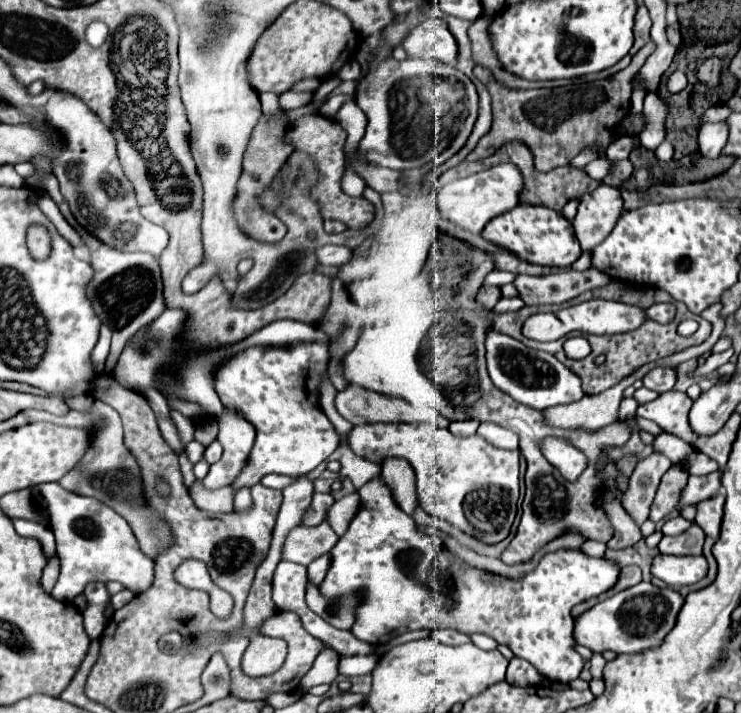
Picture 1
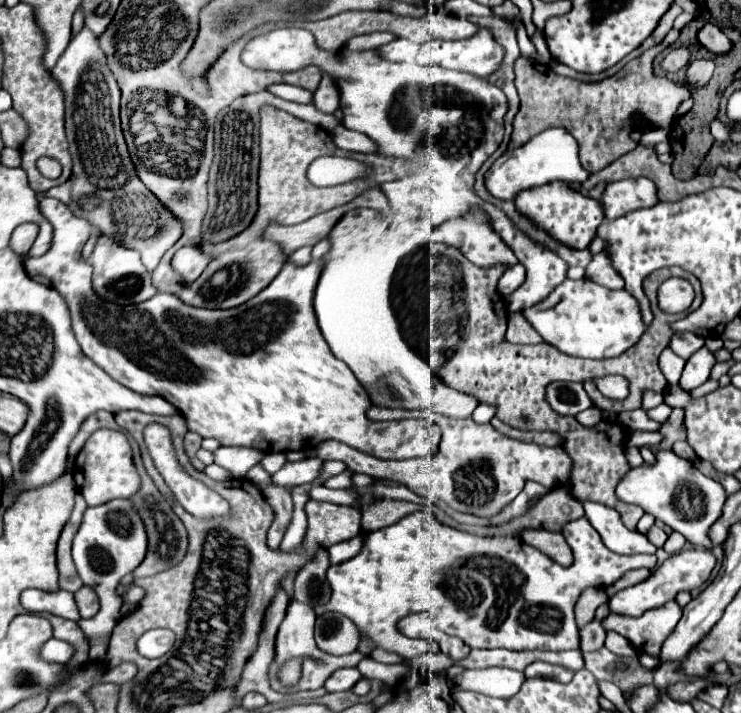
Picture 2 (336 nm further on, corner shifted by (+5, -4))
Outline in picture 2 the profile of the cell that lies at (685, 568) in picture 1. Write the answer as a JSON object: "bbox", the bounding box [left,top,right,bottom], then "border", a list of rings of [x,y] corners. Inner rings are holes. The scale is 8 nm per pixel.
{"bbox":[610,549,716,617],"border":[[[692,549],[692,551],[674,553],[662,565],[658,565],[654,571],[650,571],[650,577],[644,579],[644,583],[640,581],[638,585],[622,589],[620,593],[616,593],[610,599],[610,611],[612,613],[620,613],[620,615],[638,617],[638,615],[642,615],[648,609],[654,609],[654,607],[660,607],[660,605],[672,601],[680,591],[698,589],[708,579],[708,575],[714,569],[714,565],[716,565],[716,557],[708,549],[704,549],[704,551]]]}

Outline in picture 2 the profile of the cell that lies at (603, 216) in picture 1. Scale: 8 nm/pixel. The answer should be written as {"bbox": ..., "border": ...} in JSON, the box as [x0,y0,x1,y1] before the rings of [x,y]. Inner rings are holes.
{"bbox":[600,177,658,219],"border":[[[646,177],[622,179],[622,181],[606,185],[600,203],[602,203],[606,219],[618,219],[634,209],[656,205],[658,203],[656,187]]]}

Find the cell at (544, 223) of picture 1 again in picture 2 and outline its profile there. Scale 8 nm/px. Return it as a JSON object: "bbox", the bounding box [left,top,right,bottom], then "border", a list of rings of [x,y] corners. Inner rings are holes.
{"bbox":[514,181,604,249],"border":[[[560,181],[522,191],[514,199],[514,205],[526,219],[536,223],[556,241],[564,241],[564,245],[572,245],[572,249],[586,249],[592,237],[596,235],[598,225],[604,221],[602,205],[598,201],[584,197],[580,191],[572,191],[566,183]]]}

